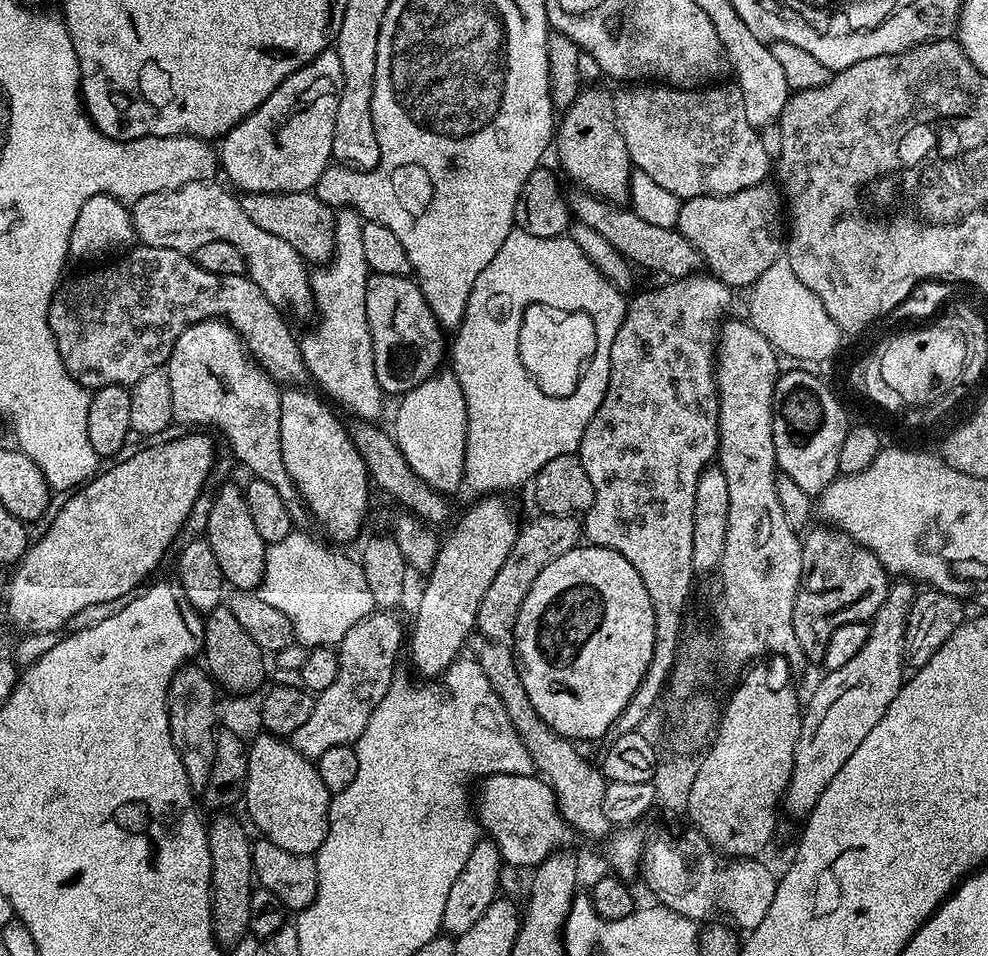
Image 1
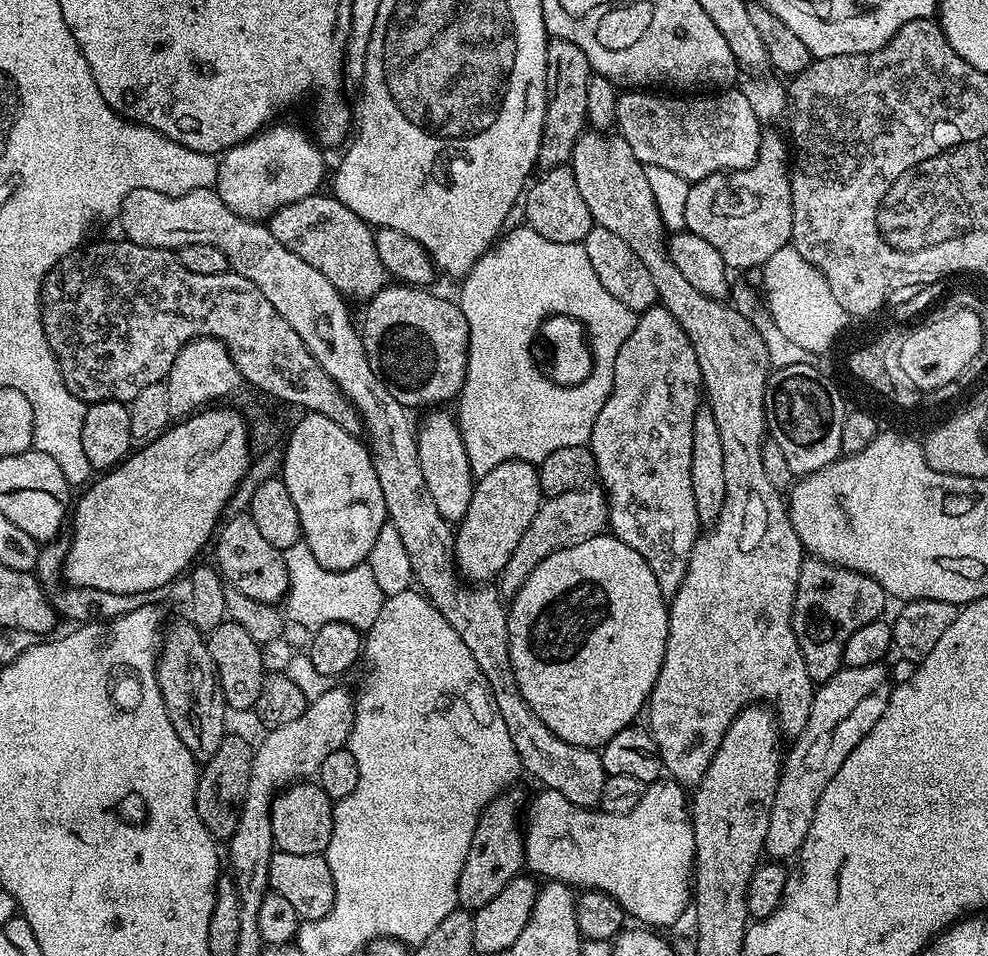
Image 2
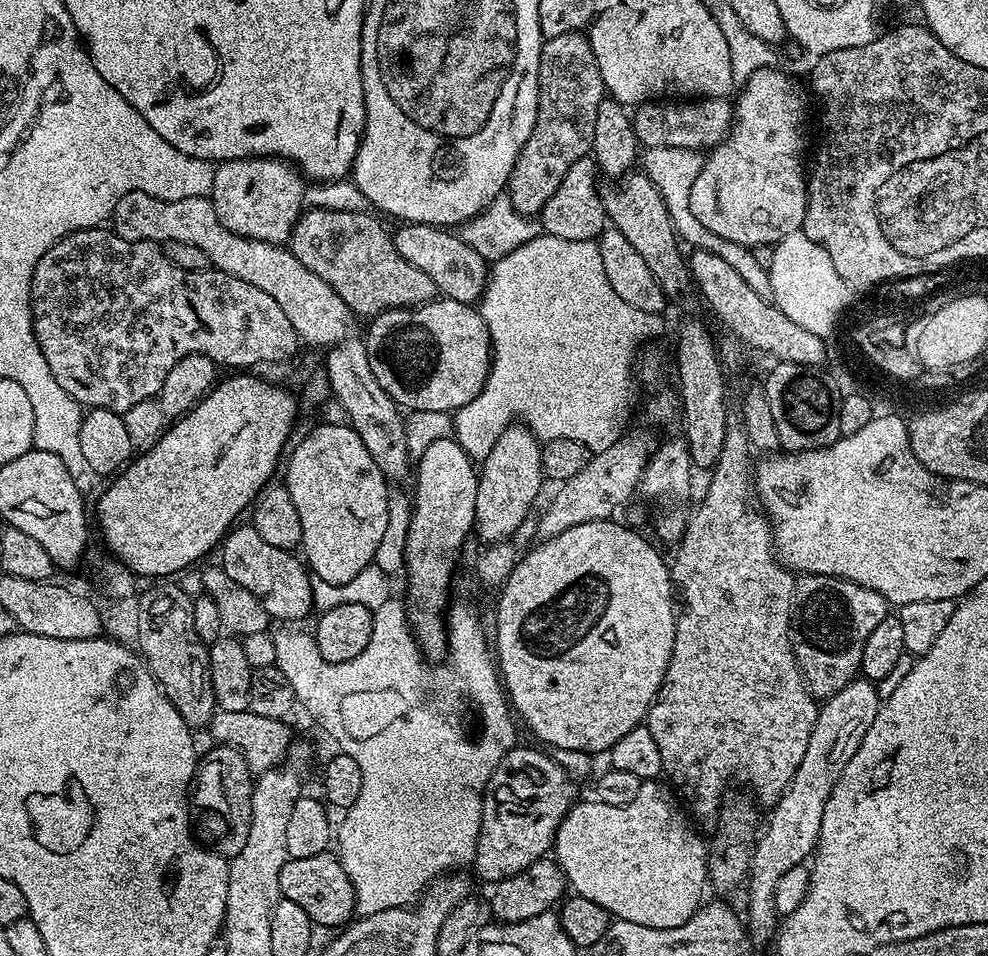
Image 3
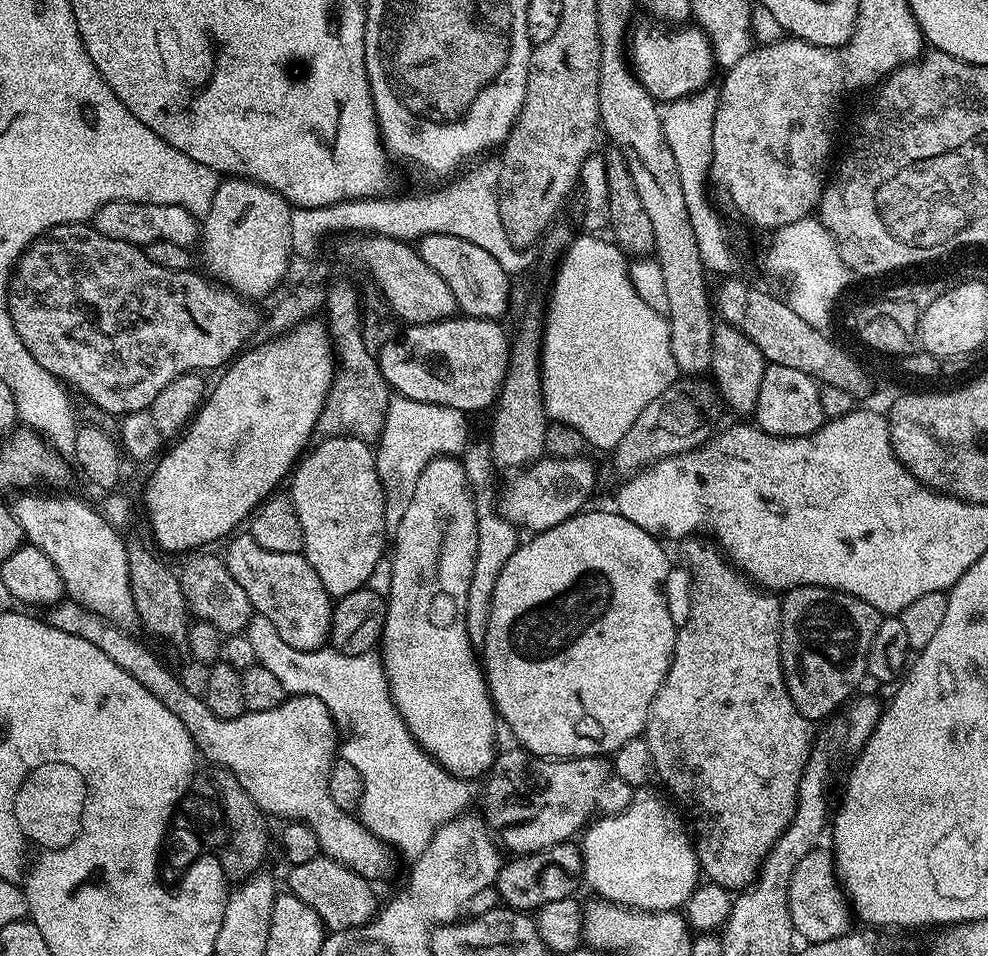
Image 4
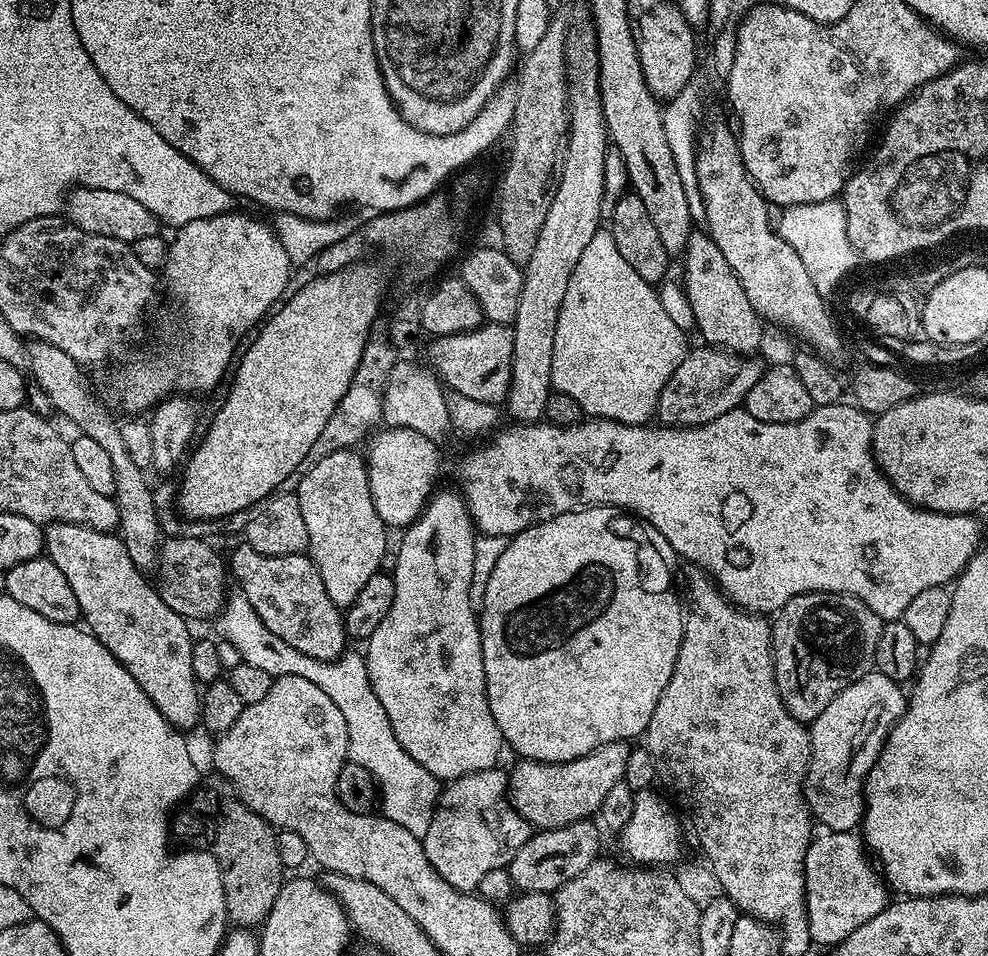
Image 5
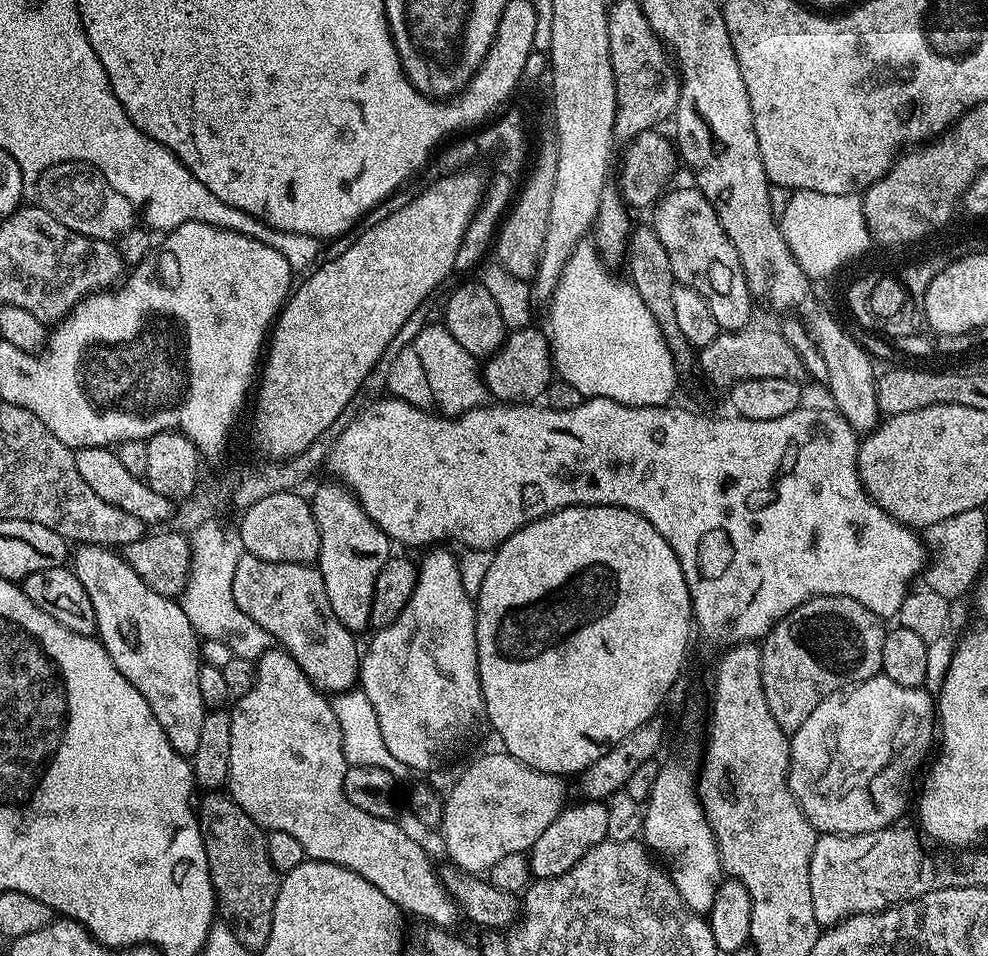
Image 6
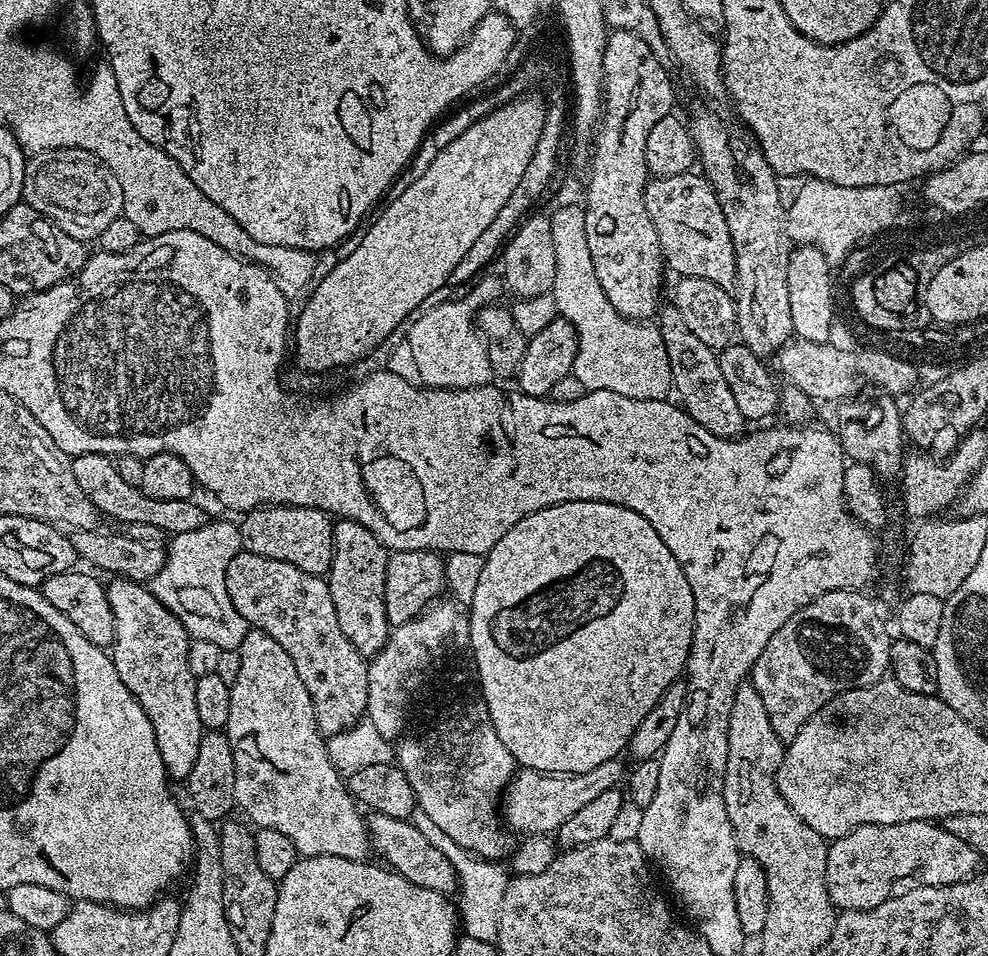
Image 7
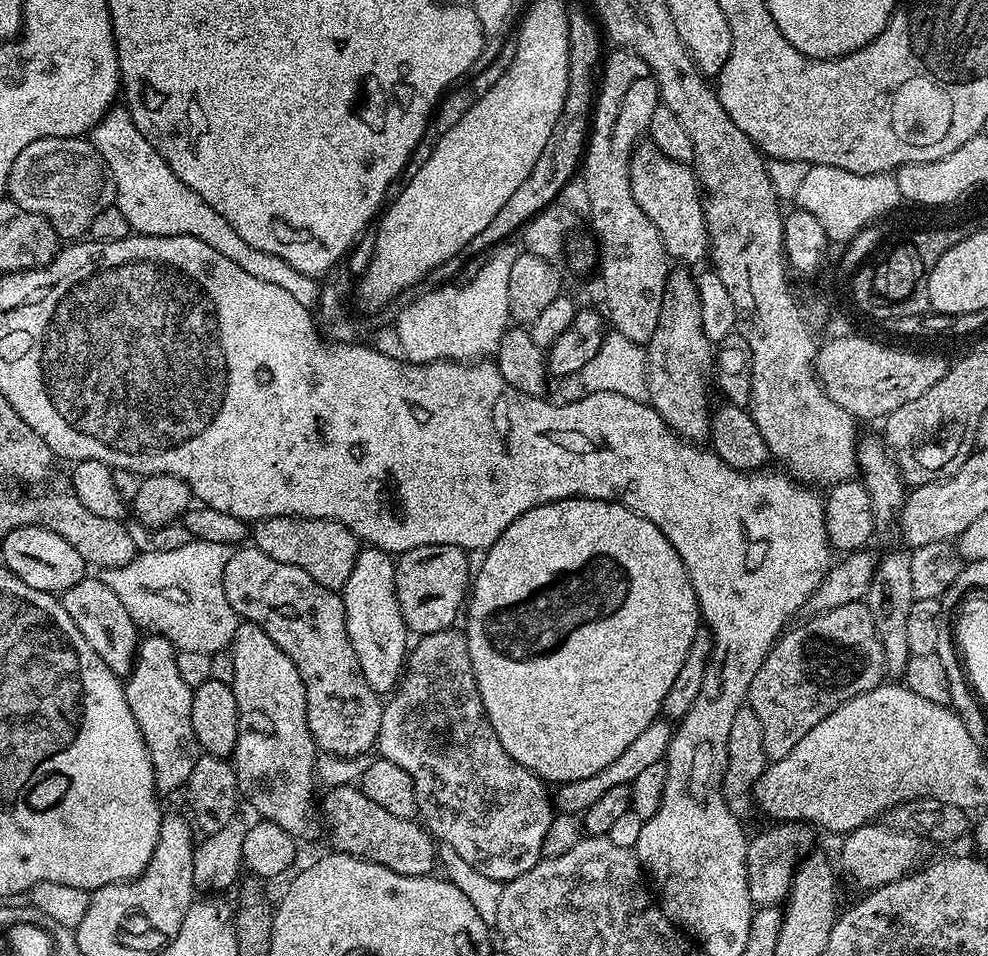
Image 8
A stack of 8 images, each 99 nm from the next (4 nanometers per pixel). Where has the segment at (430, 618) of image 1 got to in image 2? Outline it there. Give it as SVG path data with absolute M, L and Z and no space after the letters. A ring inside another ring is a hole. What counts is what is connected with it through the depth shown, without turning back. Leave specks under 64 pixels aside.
M507 460L494 466L490 474L479 477L472 489L470 506L466 506L466 514L458 521L454 532L459 575L468 582L495 581L506 562L510 562L510 554L514 554L522 534L526 534L526 526L530 526L534 514L538 514L541 503L537 465L524 460Z

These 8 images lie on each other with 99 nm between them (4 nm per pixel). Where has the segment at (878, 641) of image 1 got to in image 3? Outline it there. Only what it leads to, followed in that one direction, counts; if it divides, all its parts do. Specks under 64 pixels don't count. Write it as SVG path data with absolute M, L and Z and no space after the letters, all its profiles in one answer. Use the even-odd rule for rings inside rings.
M857 678L819 705L810 743L806 745L806 754L802 754L802 763L798 770L794 770L794 778L788 789L780 795L780 801L771 805L768 825L756 848L754 844L751 849L752 860L748 863L746 877L746 928L751 935L753 932L756 936L764 936L777 927L774 890L779 879L786 874L786 870L804 864L807 856L809 859L815 853L822 826L822 810L826 810L830 790L834 790L834 782L838 782L842 770L846 770L846 762L854 758L854 750L858 750L862 738L866 738L866 730L870 730L870 722L874 722L880 709L882 696L876 693L876 688L873 681Z

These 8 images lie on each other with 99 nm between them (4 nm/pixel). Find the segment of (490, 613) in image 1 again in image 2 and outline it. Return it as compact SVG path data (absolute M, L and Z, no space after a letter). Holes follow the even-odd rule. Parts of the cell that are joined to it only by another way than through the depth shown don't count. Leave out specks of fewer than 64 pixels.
M589 486L579 492L567 492L547 497L541 503L538 514L526 526L526 534L518 542L514 554L510 554L510 562L506 562L503 572L498 577L500 595L504 598L515 596L526 582L526 578L550 554L562 550L571 544L577 544L591 536L599 536L608 528L608 502L606 493L599 486Z

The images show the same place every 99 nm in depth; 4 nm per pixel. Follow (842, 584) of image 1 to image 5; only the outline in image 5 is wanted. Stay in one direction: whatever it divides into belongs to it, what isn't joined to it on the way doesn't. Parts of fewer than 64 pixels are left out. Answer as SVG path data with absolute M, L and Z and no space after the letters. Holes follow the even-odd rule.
M803 592L800 596L790 598L790 602L786 602L786 606L775 613L771 625L772 657L778 694L794 719L808 726L818 718L818 714L822 714L822 710L826 710L826 706L830 706L830 702L834 702L837 694L846 690L846 686L858 682L858 678L873 671L878 638L885 621L874 614L870 606L853 596L841 592Z

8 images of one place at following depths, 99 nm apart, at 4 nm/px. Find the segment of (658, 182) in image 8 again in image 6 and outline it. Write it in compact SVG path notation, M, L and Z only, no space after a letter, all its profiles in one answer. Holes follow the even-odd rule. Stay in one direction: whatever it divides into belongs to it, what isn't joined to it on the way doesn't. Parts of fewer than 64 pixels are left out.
M675 188L665 191L656 201L650 212L650 227L666 248L676 283L693 288L708 300L710 312L720 330L739 332L753 323L754 297L748 289L738 250L734 250L730 238L726 238L726 230L722 230L714 206L710 206L699 188Z

